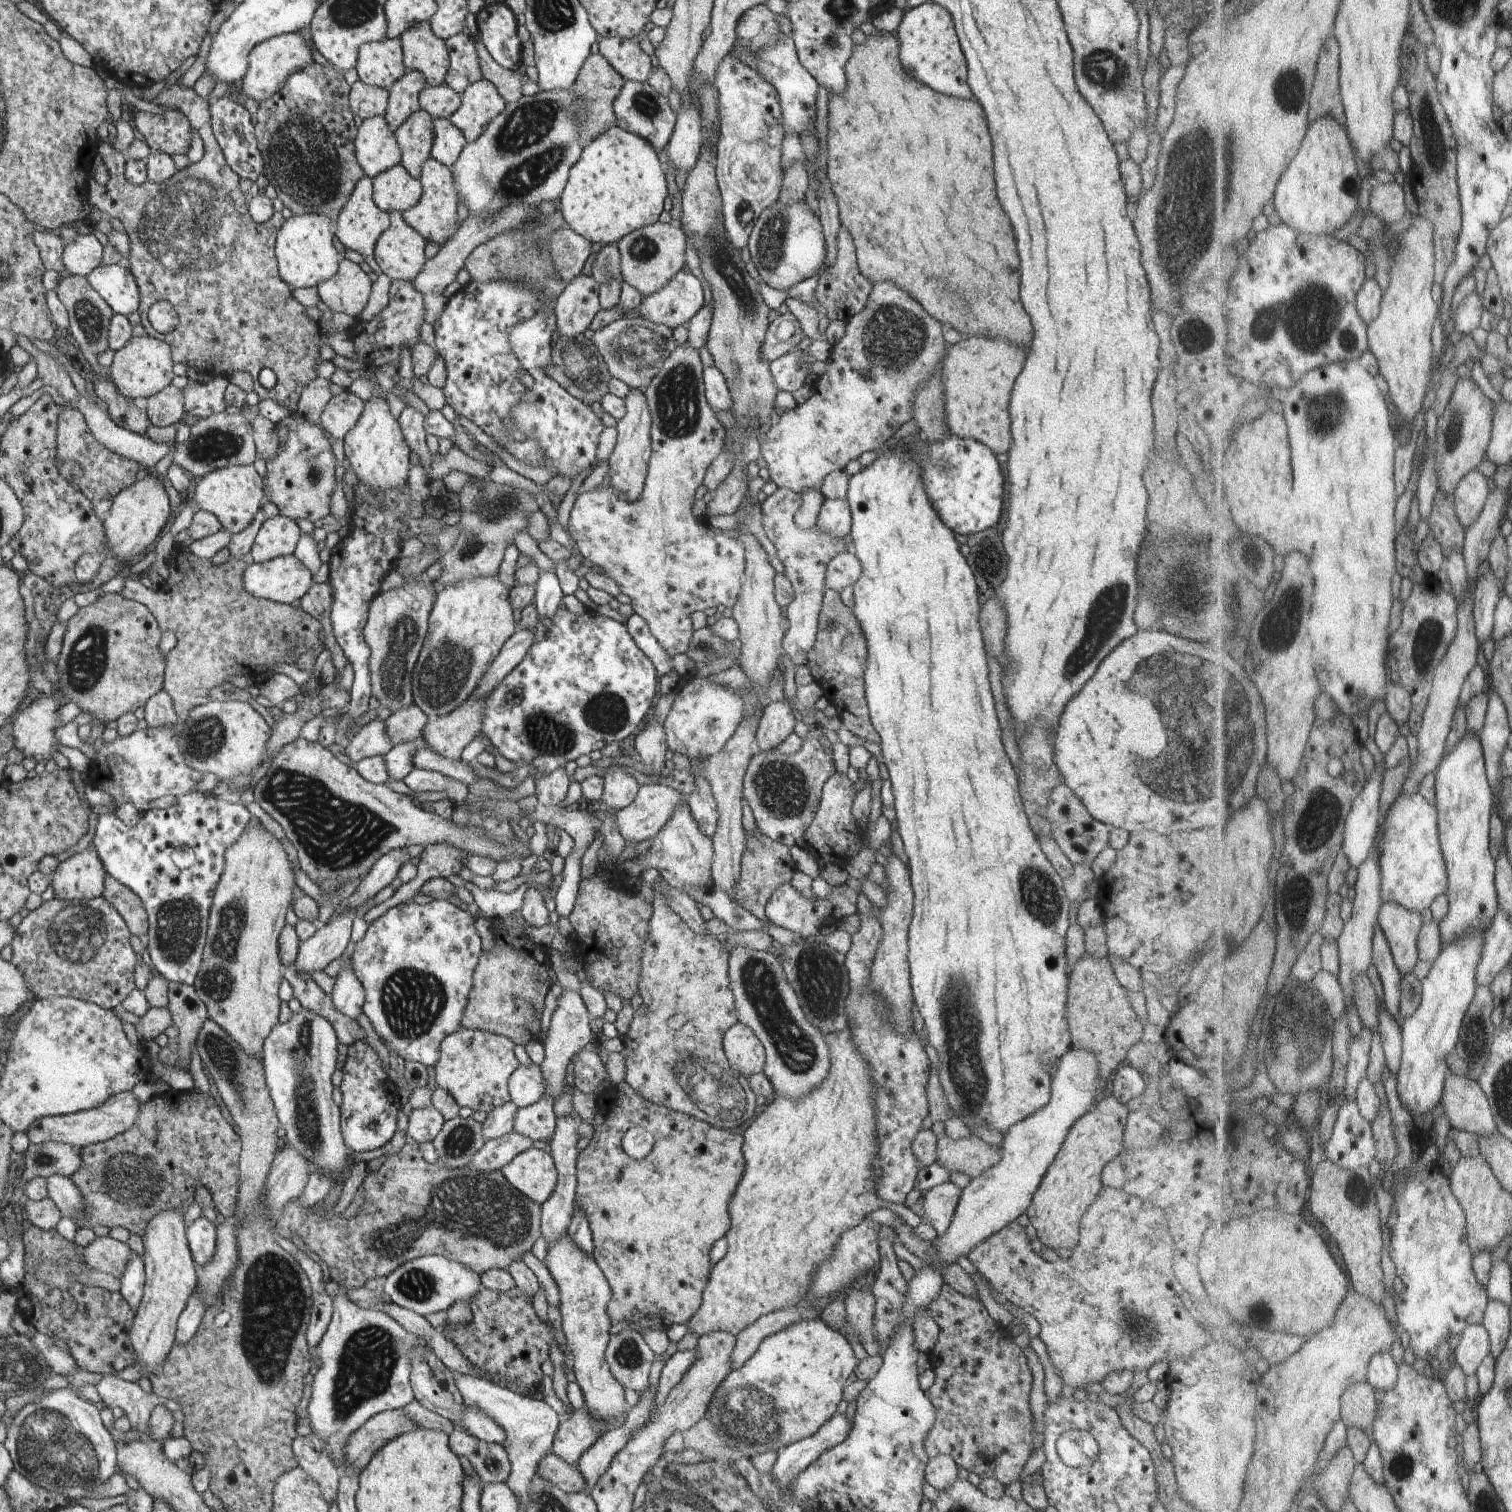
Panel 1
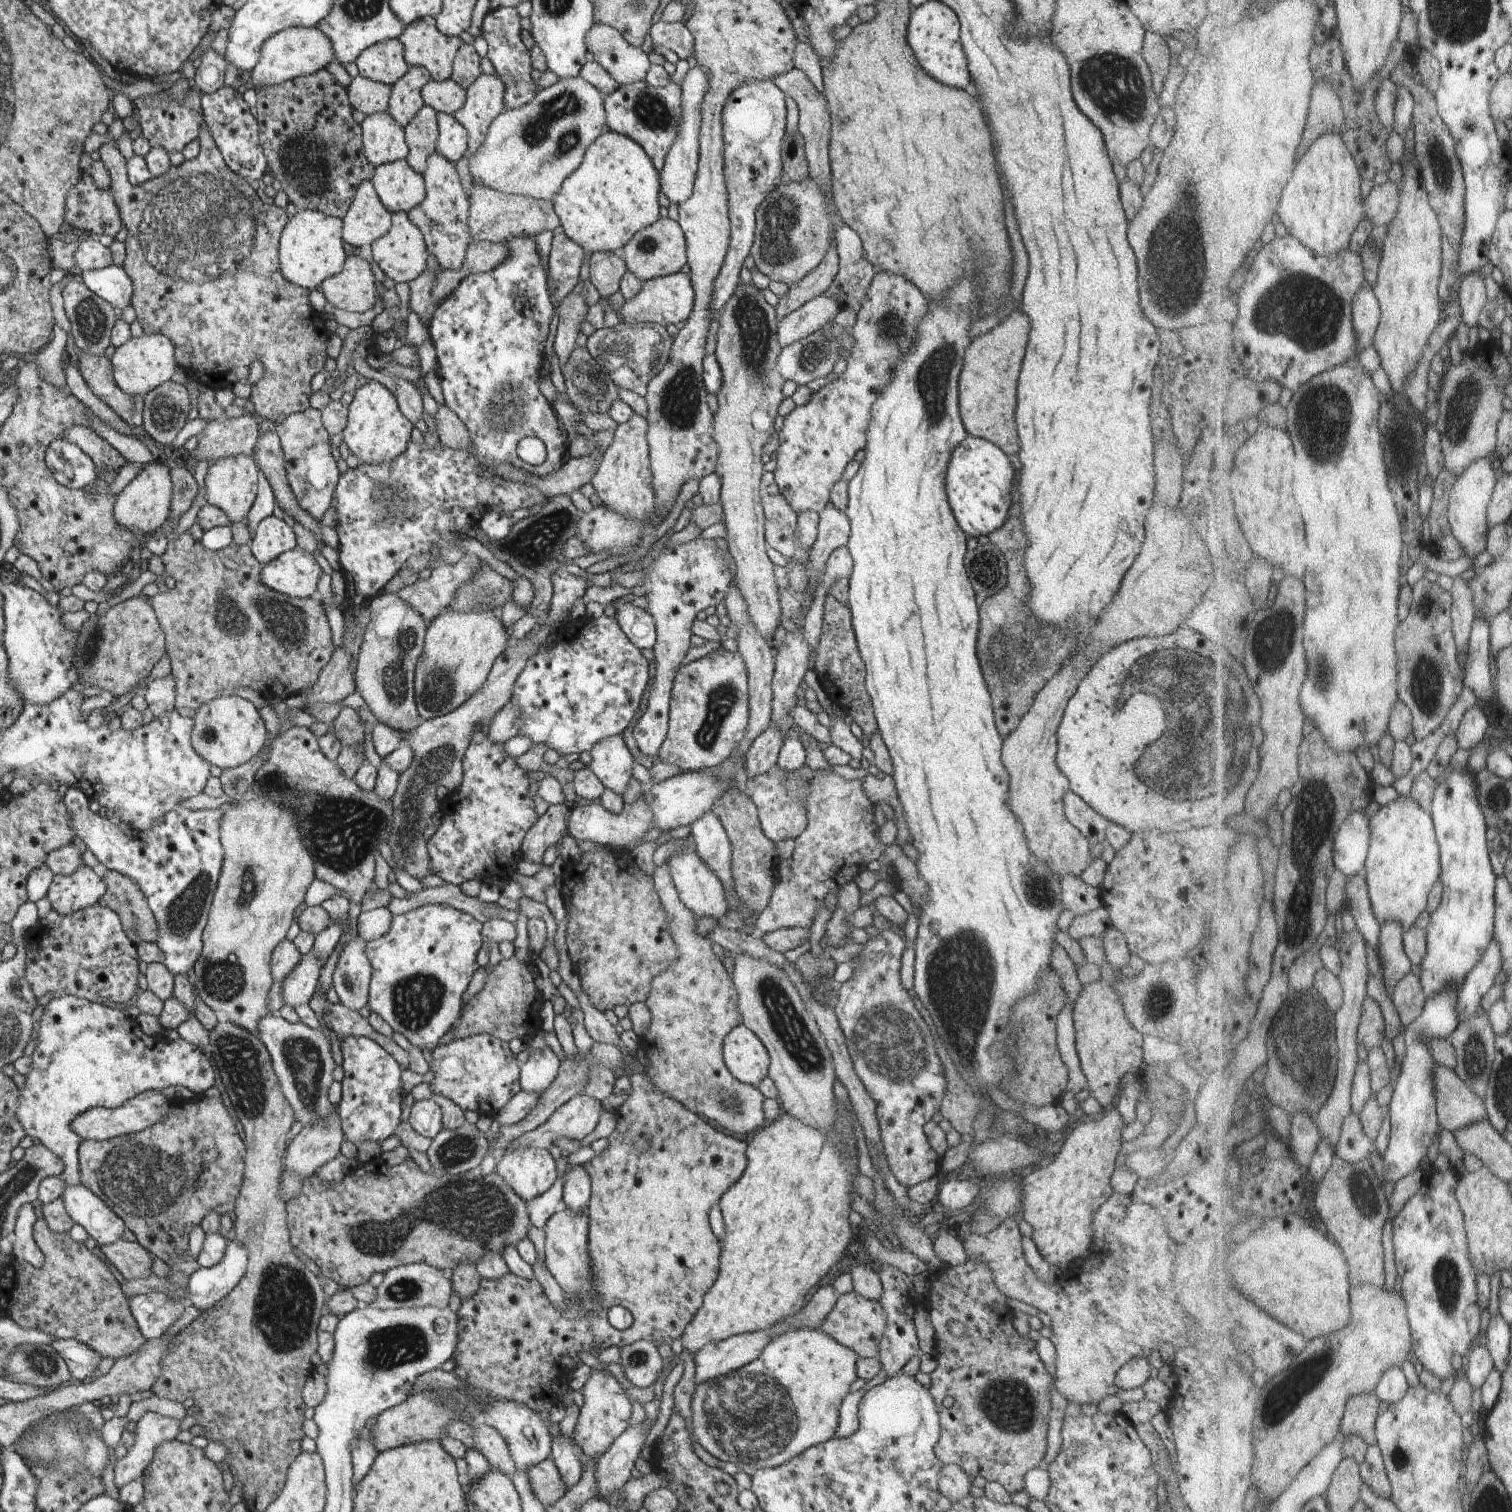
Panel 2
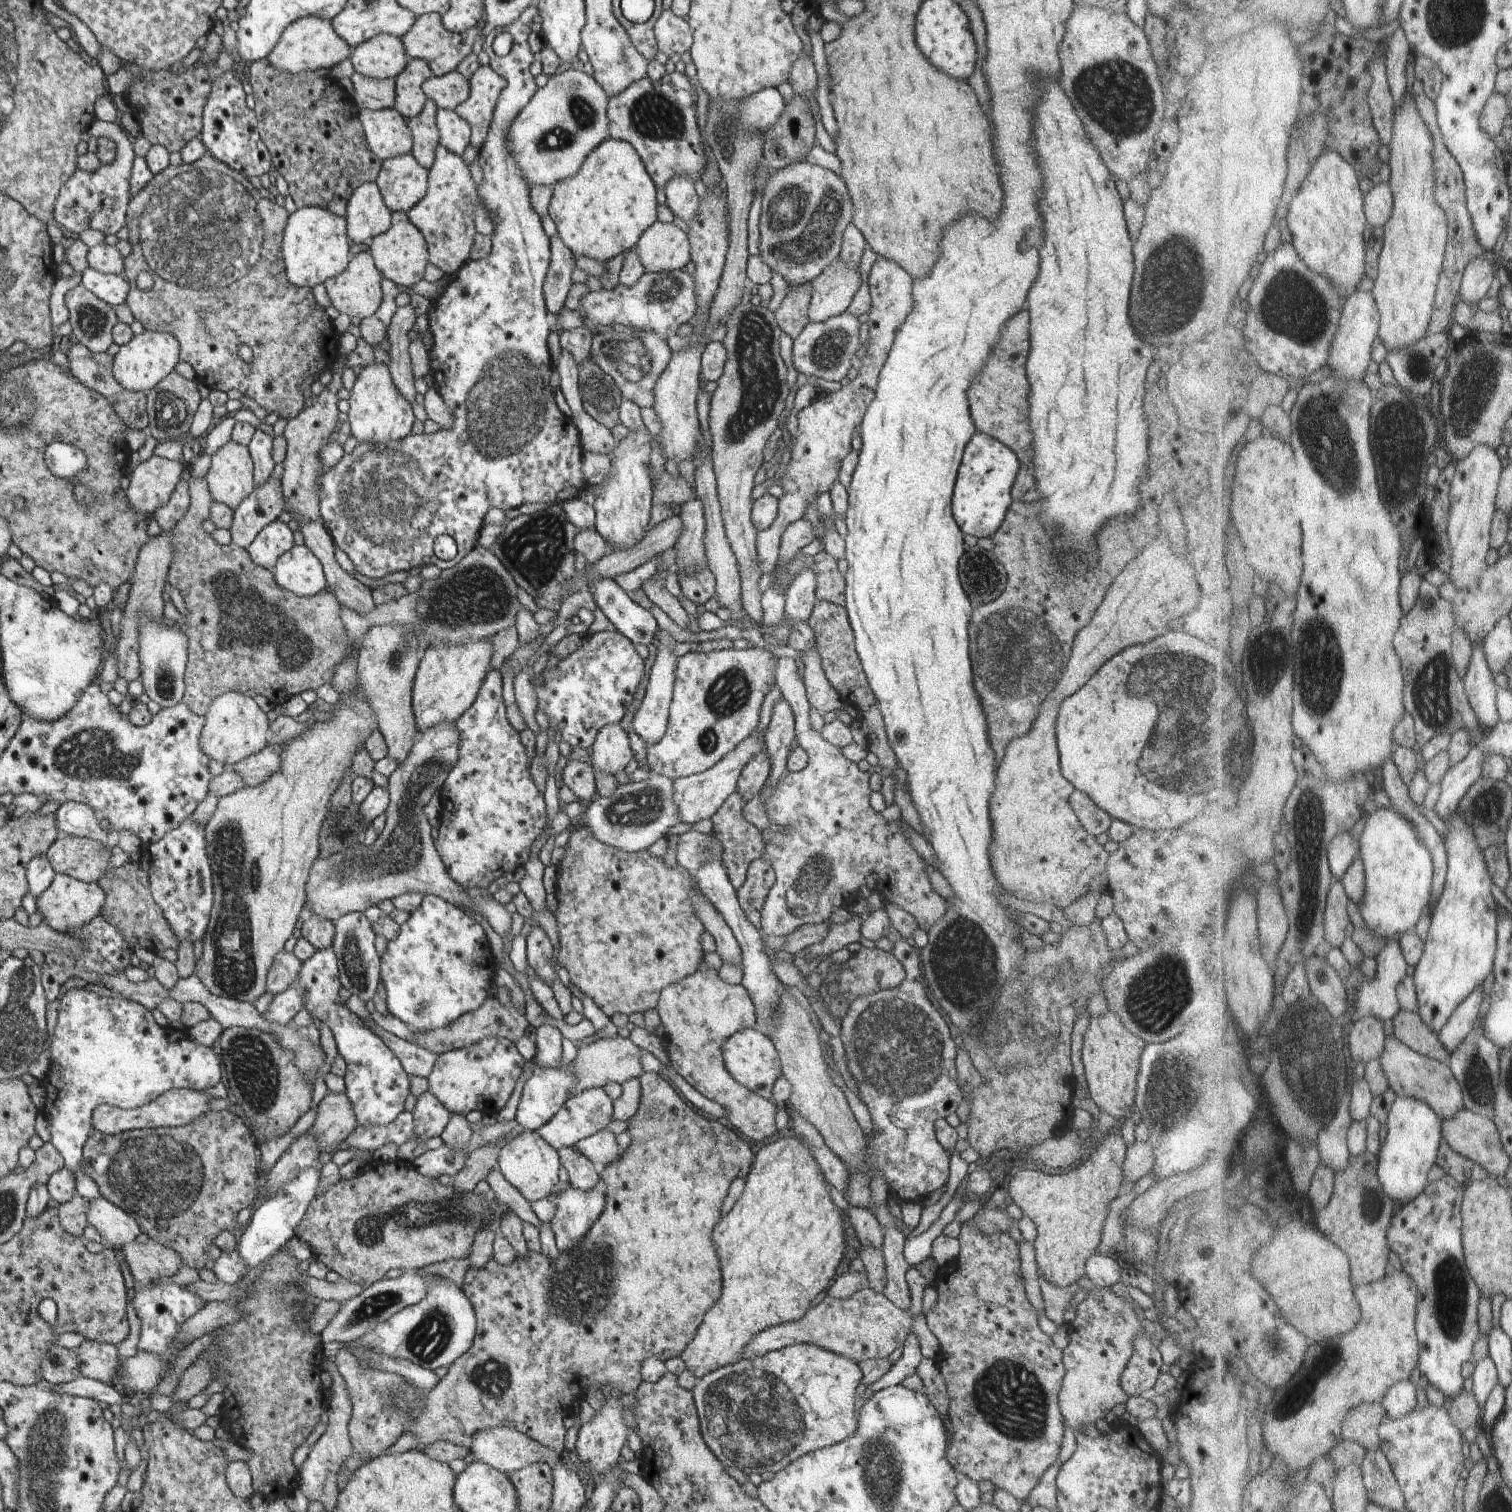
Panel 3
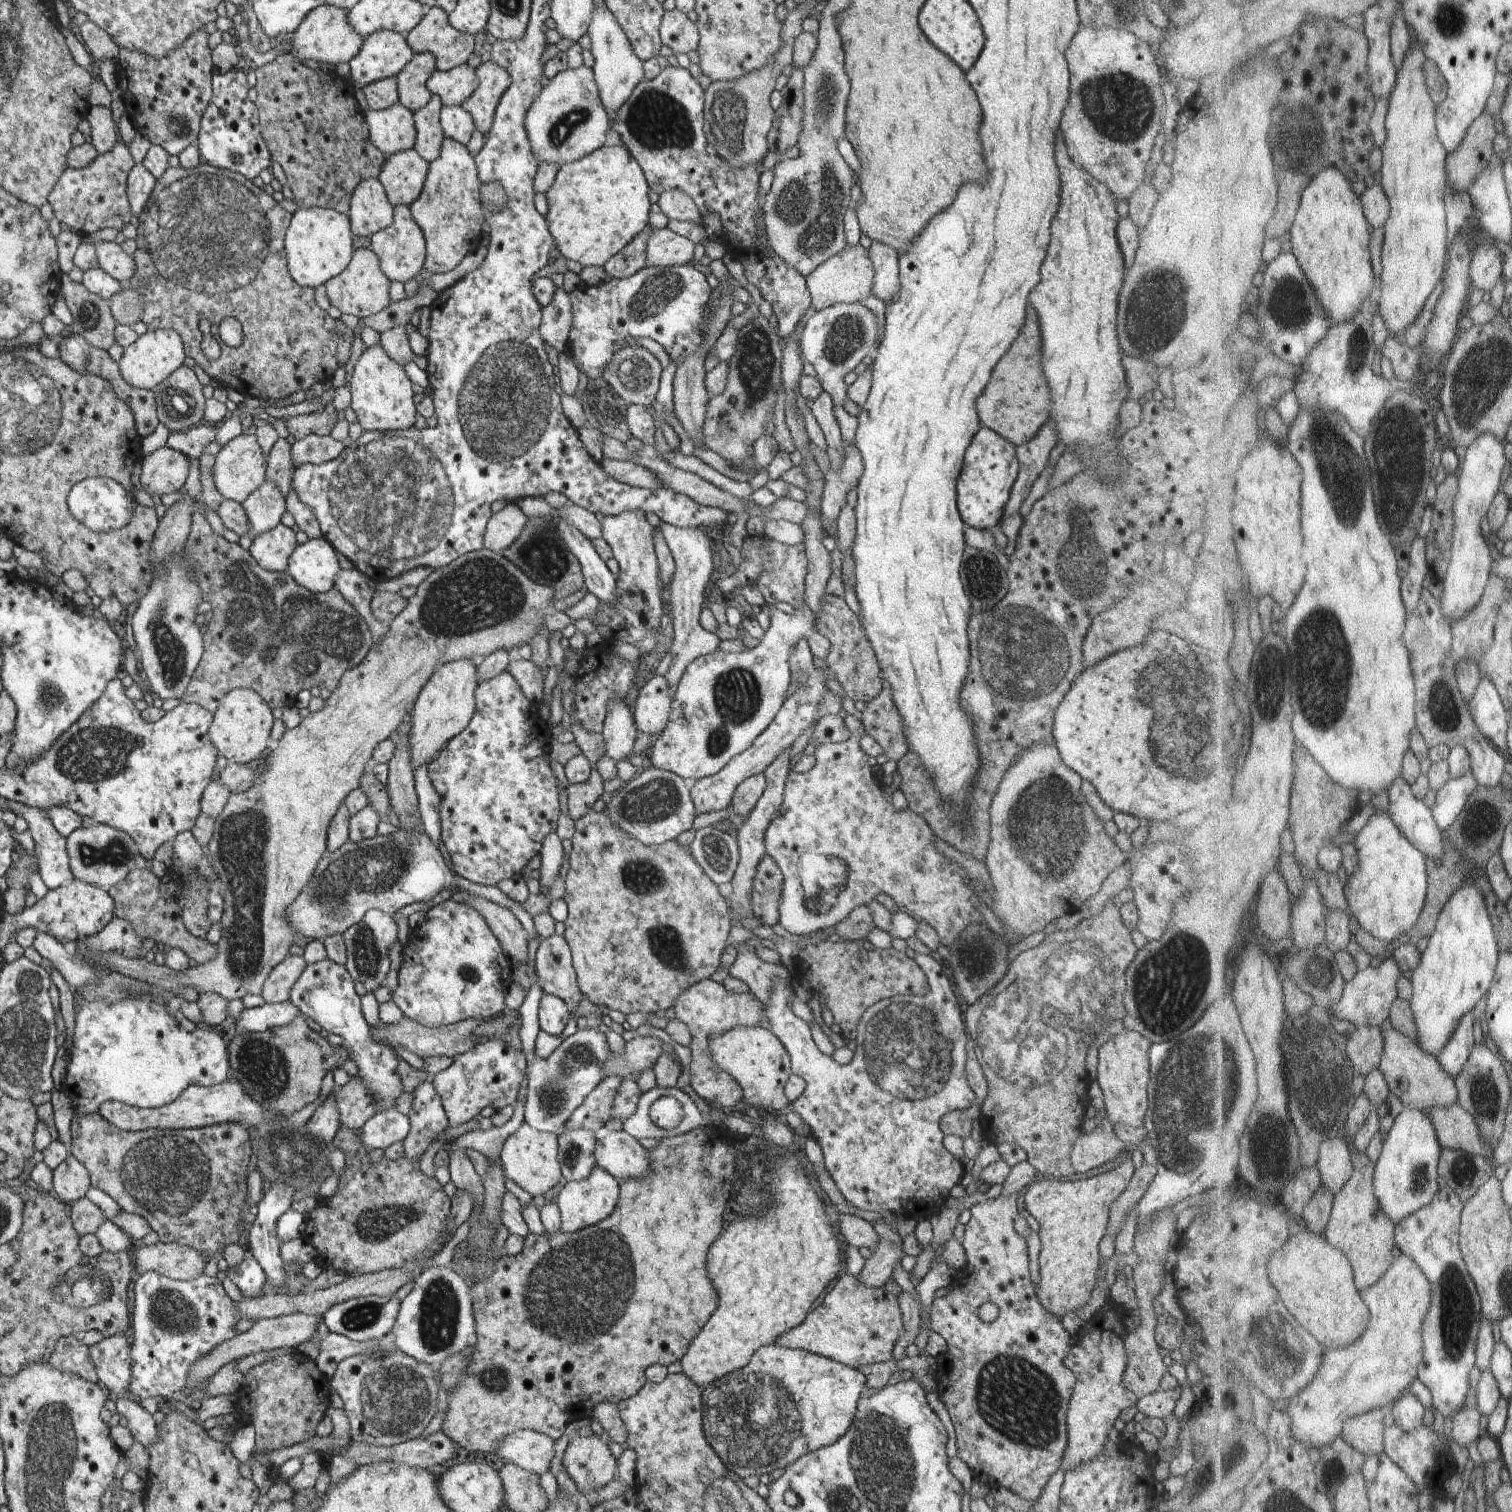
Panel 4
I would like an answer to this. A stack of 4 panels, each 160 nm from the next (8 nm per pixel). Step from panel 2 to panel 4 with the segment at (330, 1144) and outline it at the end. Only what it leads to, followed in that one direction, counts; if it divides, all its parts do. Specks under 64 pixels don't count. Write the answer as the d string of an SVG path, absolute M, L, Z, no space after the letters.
M357 1077L350 1078L347 1084L335 1088L333 1100L339 1112L339 1126L343 1125L352 1131L364 1128L366 1121L374 1118L378 1112L377 1105Z

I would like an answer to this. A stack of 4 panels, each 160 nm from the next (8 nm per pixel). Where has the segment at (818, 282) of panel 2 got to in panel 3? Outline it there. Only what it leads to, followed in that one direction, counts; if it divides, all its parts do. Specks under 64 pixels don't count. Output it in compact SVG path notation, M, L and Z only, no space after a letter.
M802 283L791 287L781 304L773 311L777 327L793 341L804 328L802 317L811 303L811 284Z

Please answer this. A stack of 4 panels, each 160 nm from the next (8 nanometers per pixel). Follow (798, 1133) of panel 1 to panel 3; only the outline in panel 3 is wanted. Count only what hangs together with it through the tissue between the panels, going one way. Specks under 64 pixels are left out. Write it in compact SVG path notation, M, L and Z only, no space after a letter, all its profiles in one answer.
M784 1136L774 1142L768 1142L760 1146L754 1156L755 1160L753 1160L753 1164L751 1164L747 1175L744 1177L744 1187L741 1195L734 1202L731 1210L725 1216L721 1217L717 1224L715 1224L715 1228L713 1228L713 1248L717 1252L716 1259L719 1260L720 1267L720 1296L715 1300L715 1304L711 1304L711 1307L705 1310L705 1314L701 1318L701 1323L697 1326L695 1334L693 1334L693 1338L687 1342L687 1345L683 1348L683 1352L679 1354L679 1357L685 1364L685 1369L691 1372L696 1380L721 1366L740 1361L739 1356L741 1356L745 1344L757 1332L762 1332L764 1329L769 1329L770 1327L801 1318L811 1307L811 1301L815 1296L829 1287L829 1280L833 1278L835 1268L837 1268L839 1260L841 1260L841 1255L843 1254L843 1220L837 1211L840 1201L824 1181L822 1172L819 1172L818 1164L809 1152L807 1146L803 1145L801 1140L795 1138L795 1136Z

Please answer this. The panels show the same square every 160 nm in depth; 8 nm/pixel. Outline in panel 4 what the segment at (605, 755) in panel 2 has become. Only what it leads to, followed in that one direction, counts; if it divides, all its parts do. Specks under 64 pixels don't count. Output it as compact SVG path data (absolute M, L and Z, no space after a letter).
M611 700L601 728L603 738L603 755L619 762L631 755L636 740L637 730L631 718L627 704L622 700Z

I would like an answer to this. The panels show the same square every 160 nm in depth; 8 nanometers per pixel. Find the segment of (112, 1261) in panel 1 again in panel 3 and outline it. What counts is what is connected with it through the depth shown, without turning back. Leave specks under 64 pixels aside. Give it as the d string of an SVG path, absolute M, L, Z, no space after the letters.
M149 1240L146 1243L131 1242L120 1247L123 1250L123 1256L125 1262L133 1276L134 1282L149 1282L149 1280L156 1281L162 1277L173 1276L182 1266L182 1259L179 1258L177 1252L167 1248L167 1246L161 1246L153 1240Z

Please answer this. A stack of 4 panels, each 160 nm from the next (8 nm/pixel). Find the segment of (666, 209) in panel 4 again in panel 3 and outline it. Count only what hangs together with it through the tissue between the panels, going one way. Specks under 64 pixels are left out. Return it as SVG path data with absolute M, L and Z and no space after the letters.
M673 174L667 183L663 192L665 192L665 206L669 212L677 216L679 220L687 223L695 218L697 212L698 197L693 181L681 174Z

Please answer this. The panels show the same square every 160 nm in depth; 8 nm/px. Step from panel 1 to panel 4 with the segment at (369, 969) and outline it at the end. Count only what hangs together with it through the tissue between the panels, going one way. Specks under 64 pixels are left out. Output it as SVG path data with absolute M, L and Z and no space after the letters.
M448 899L429 908L425 912L424 920L411 929L401 955L397 988L393 990L390 1000L401 1010L403 1017L421 1026L438 1028L467 1018L492 1018L495 1014L506 1011L503 994L512 982L510 975L513 967L503 955L485 920L471 906L457 904Z

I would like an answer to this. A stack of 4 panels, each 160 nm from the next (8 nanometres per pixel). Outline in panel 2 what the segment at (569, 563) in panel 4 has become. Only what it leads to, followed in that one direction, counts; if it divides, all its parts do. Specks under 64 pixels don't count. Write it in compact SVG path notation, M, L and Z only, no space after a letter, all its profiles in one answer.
M568 494L554 495L544 499L539 512L535 512L532 516L527 516L518 522L515 522L509 530L509 534L505 538L489 541L489 551L497 559L511 567L513 571L523 579L527 580L533 586L533 600L531 600L527 609L524 612L532 617L541 618L545 612L548 612L550 607L550 599L552 596L551 574L557 569L562 568L561 561L565 560L561 546L575 535L575 526L579 520L580 512L575 509L571 503Z

